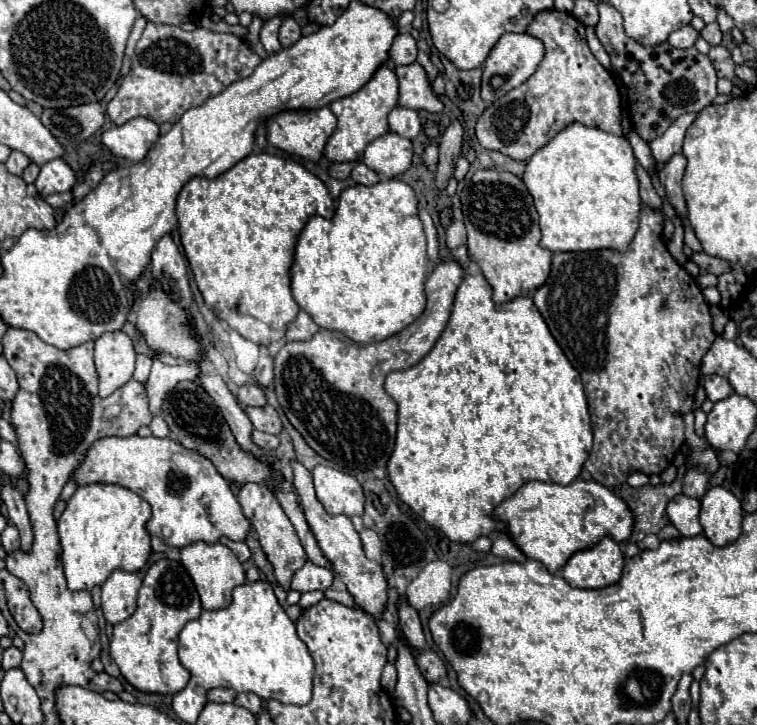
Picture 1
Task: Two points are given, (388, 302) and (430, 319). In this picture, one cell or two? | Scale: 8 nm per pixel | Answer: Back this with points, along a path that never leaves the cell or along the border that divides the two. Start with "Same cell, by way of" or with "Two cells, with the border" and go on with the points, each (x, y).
Two cells, with the border (378, 341), (384, 341), (388, 337), (397, 335), (406, 327), (412, 325), (424, 312), (424, 309), (426, 309), (424, 291), (428, 276)

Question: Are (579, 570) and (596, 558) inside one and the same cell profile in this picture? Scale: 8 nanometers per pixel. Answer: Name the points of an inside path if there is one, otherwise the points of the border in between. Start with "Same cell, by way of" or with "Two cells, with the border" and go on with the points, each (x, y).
Same cell, by way of (586, 559)

